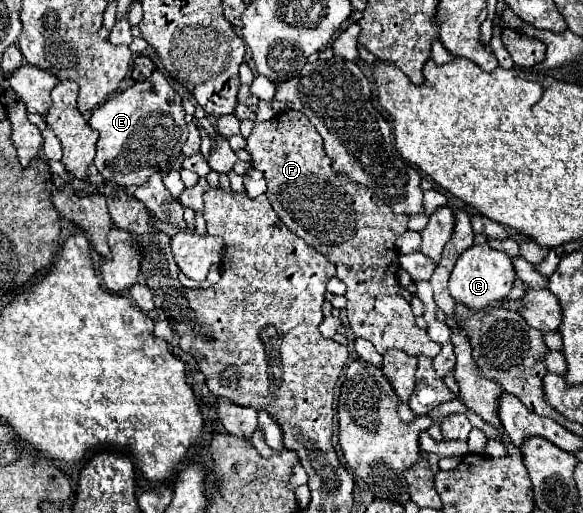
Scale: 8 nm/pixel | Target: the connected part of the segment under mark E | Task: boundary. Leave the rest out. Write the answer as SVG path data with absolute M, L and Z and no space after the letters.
M158 69L146 81L134 83L96 107L88 123L100 135L94 159L100 175L120 187L144 187L150 175L170 173L182 157L182 145L188 139L184 115L182 97Z

